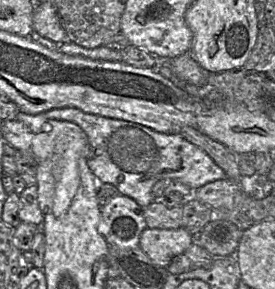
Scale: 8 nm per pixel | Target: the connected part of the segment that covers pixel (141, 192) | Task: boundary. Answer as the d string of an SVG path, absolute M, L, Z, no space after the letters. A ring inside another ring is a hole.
M71 107L52 109L37 115L19 112L16 120L29 127L33 133L40 132L40 128L48 120L70 121L77 124L87 135L90 145L87 164L99 184L114 185L120 194L132 198L142 208L155 201L152 187L159 180L177 180L195 191L209 182L227 178L225 172L205 151L184 139L180 134L164 134L137 123L94 115Z

